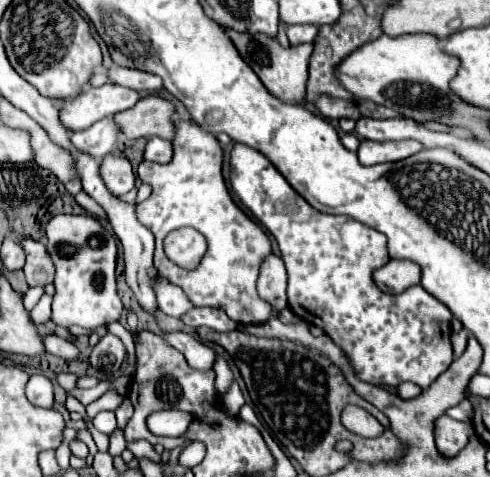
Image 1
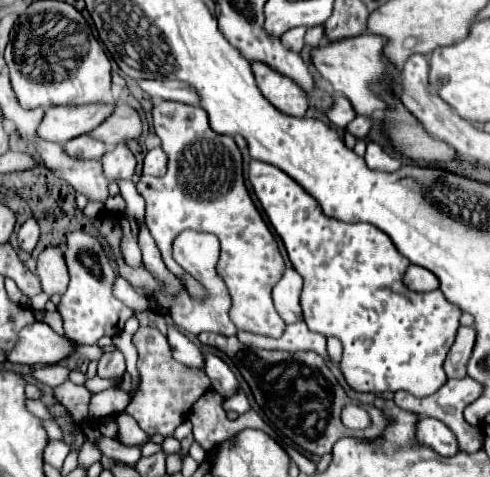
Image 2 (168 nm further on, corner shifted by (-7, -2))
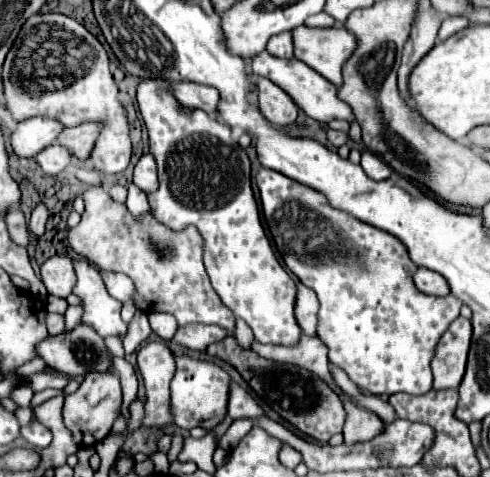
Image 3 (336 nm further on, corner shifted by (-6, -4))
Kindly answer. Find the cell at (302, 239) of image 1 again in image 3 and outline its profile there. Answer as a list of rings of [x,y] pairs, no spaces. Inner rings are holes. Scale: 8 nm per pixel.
[[[260,168],[256,174],[256,184],[260,190],[264,218],[268,222],[270,234],[288,266],[302,284],[318,294],[318,338],[330,350],[330,362],[340,366],[360,390],[370,394],[426,394],[432,390],[432,368],[430,362],[436,354],[436,346],[448,326],[460,316],[462,302],[452,294],[444,297],[422,294],[412,282],[414,262],[410,262],[406,248],[394,236],[384,230],[370,228],[368,224],[356,220],[354,216],[330,208],[326,198],[284,174],[268,168]]]

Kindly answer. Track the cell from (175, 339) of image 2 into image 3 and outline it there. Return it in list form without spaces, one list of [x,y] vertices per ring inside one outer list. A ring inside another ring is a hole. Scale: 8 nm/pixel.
[[[176,356],[176,376],[170,384],[172,390],[172,414],[176,426],[182,430],[192,430],[202,426],[212,430],[226,416],[226,386],[230,384],[230,376],[208,360],[198,360],[192,356]]]

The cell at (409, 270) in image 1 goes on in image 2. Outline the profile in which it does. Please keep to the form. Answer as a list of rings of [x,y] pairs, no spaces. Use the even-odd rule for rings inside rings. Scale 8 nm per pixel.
[[[411,264],[405,272],[405,286],[413,292],[431,292],[439,288],[439,280],[433,276],[433,272]]]

